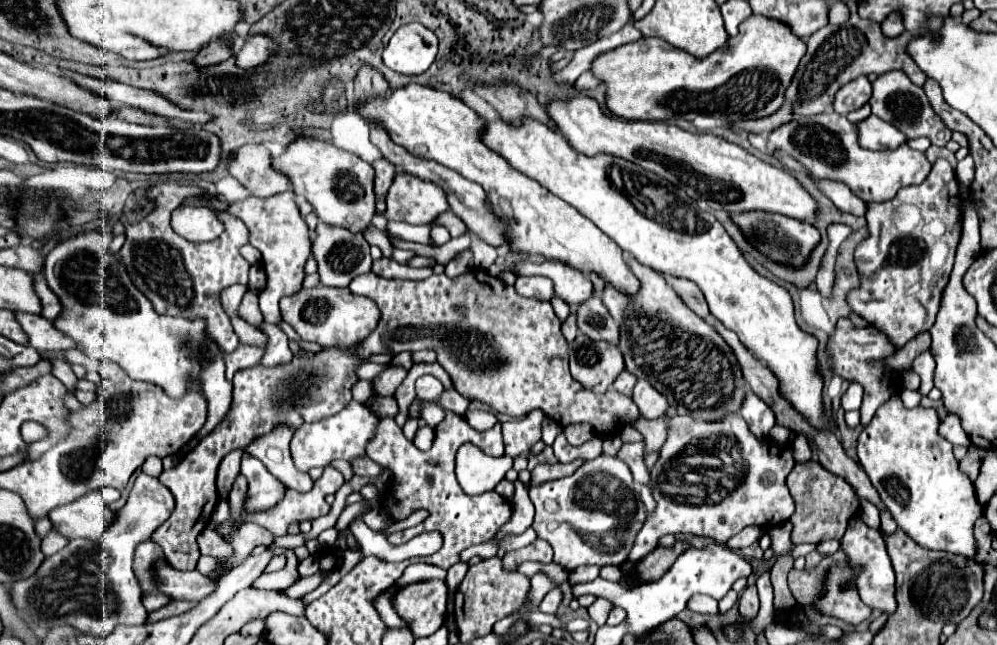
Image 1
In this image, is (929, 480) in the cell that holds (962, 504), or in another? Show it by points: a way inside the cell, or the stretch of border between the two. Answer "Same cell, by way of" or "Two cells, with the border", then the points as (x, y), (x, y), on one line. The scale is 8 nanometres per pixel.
Same cell, by way of (945, 493)

